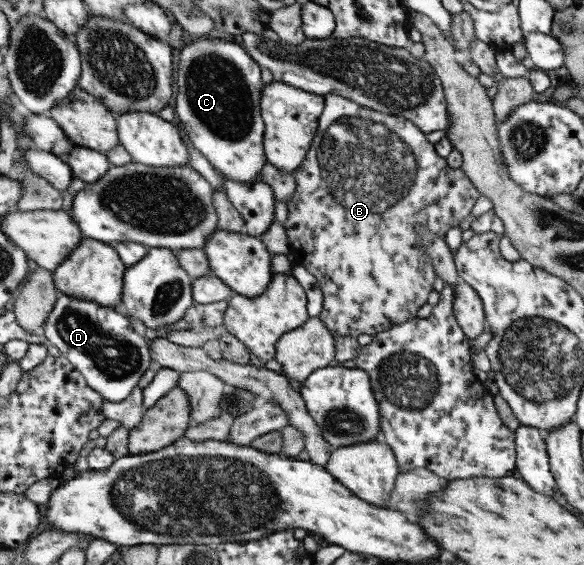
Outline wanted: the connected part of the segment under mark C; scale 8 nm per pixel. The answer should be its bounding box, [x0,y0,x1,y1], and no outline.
[175,35,266,184]

